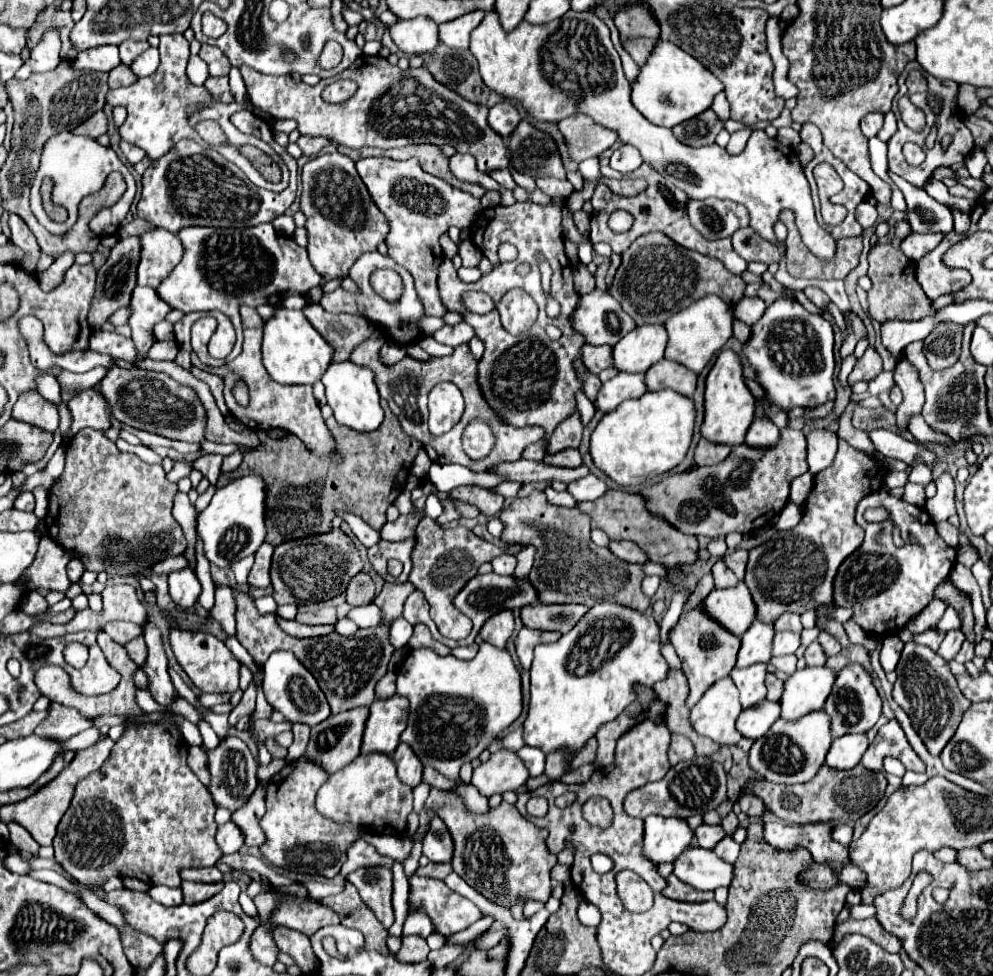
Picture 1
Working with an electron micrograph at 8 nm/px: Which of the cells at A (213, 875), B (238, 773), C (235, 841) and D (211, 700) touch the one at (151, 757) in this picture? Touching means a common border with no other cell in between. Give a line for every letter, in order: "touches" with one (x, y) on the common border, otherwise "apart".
A: touches (193, 867)
B: touches (210, 795)
C: touches (216, 842)
D: apart

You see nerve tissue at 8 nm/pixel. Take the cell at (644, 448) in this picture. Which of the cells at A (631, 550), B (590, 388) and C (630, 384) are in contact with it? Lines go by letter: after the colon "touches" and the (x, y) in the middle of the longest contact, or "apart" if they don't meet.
A: apart
B: apart
C: touches (625, 401)

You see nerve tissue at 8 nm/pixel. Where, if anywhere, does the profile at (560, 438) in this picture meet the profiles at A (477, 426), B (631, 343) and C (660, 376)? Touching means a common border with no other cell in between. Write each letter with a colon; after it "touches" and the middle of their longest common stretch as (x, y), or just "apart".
A: apart
B: apart
C: apart

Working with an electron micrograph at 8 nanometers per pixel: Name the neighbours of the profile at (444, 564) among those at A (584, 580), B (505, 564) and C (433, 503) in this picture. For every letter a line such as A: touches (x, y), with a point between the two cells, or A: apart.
A: touches (510, 545)
B: touches (500, 554)
C: touches (429, 517)

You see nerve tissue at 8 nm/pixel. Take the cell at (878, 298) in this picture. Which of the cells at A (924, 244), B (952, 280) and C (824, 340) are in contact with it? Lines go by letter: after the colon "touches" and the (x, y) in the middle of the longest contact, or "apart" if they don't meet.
A: touches (906, 255)
B: touches (919, 285)
C: apart

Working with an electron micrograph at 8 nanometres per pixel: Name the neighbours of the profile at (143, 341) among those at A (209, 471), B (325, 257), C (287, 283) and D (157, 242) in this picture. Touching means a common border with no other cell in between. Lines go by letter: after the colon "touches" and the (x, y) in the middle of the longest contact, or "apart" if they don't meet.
A: apart
B: apart
C: touches (162, 299)
D: touches (146, 285)

